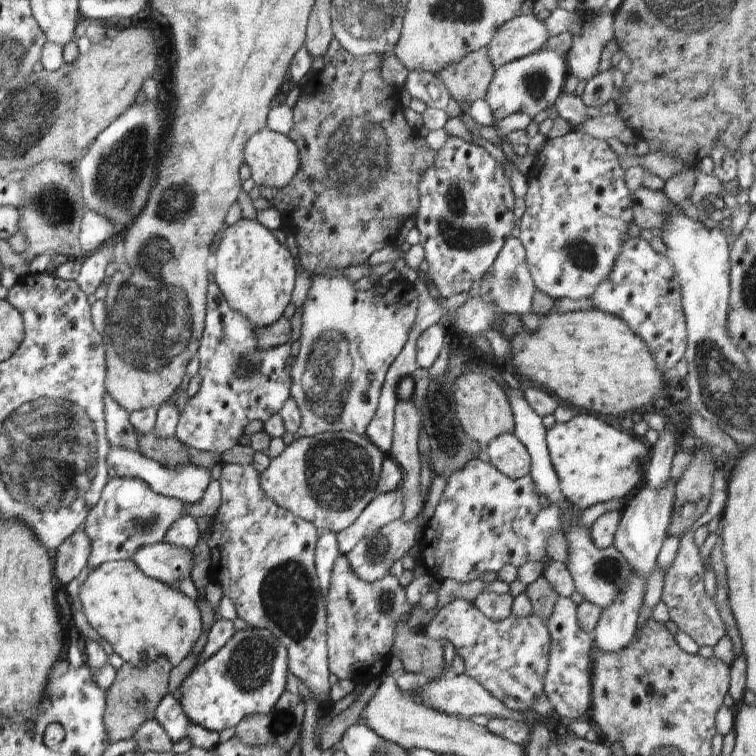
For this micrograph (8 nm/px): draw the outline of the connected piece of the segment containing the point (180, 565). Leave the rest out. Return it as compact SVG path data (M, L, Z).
M164 541L139 548L131 560L150 578L173 586L180 579L188 579L194 568L192 551Z

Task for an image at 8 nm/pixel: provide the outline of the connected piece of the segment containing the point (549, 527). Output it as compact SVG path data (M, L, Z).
M472 459L464 465L464 468L453 472L447 478L447 485L441 499L435 508L434 515L422 528L421 538L418 542L420 550L420 567L425 568L430 576L439 581L456 580L456 582L469 583L477 579L482 572L498 572L504 565L511 564L516 568L529 562L544 560L547 538L554 529L562 530L567 525L568 519L574 519L589 529L594 521L606 511L621 508L617 502L598 503L583 511L564 513L561 507L549 505L543 508L538 501L540 496L533 478L528 474L512 480L498 472L494 465Z

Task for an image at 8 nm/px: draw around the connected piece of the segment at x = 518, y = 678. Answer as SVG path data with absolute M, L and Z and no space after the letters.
M458 599L438 609L436 615L428 623L427 634L431 643L440 640L450 641L456 654L465 662L464 674L479 682L494 698L497 698L513 711L525 712L533 708L536 696L543 691L543 682L547 669L547 658L551 646L551 638L546 621L534 614L527 617L510 615L501 621L486 618L473 603Z

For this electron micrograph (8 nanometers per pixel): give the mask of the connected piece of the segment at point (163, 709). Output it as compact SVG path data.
M168 692L156 707L155 719L162 725L173 744L186 737L188 725L191 723L180 701Z

